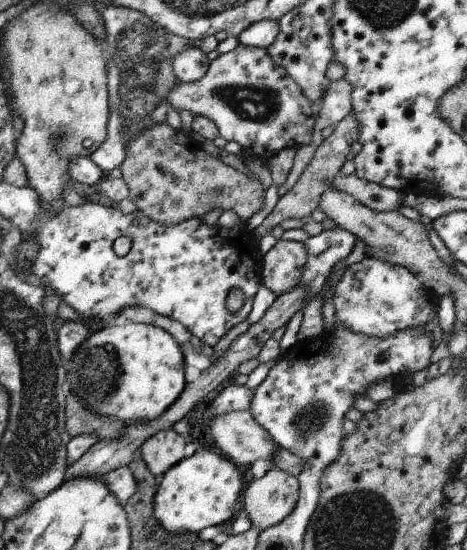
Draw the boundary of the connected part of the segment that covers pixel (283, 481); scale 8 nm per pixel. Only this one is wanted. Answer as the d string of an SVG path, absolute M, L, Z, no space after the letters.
M273 467L244 492L244 510L254 527L264 532L288 519L297 508L301 484L292 473Z

